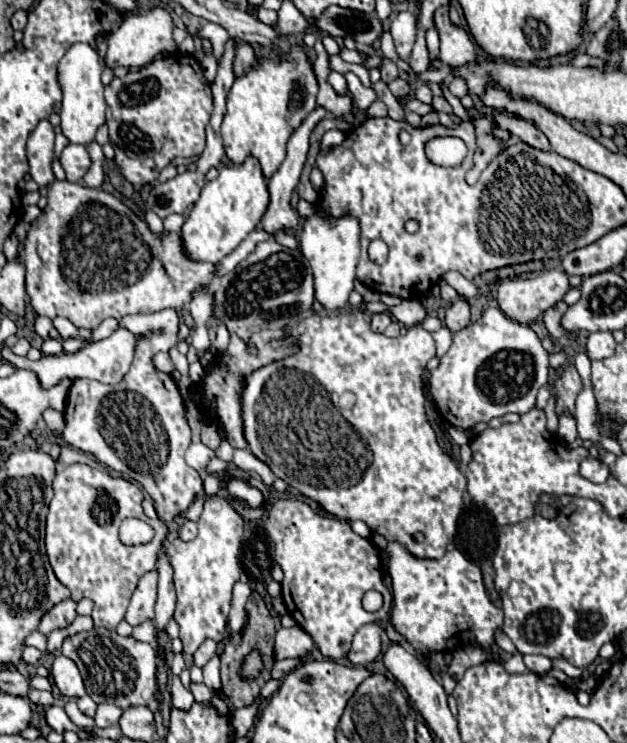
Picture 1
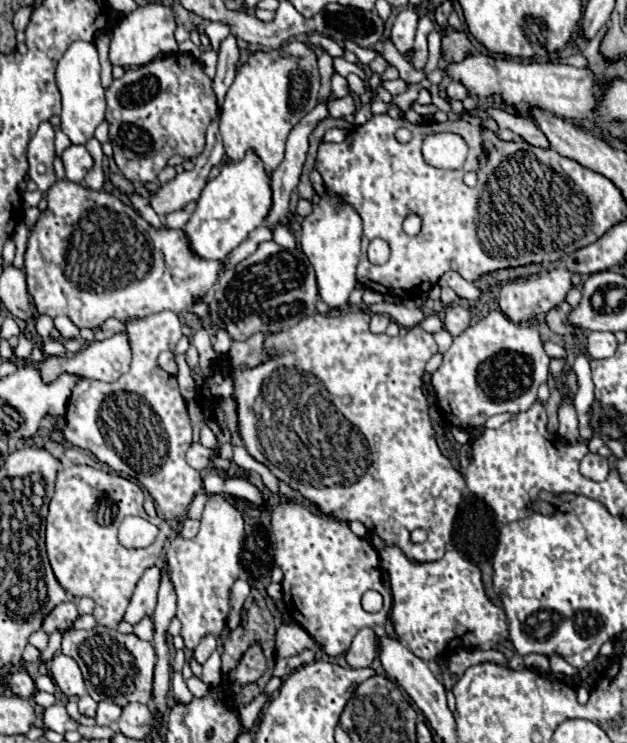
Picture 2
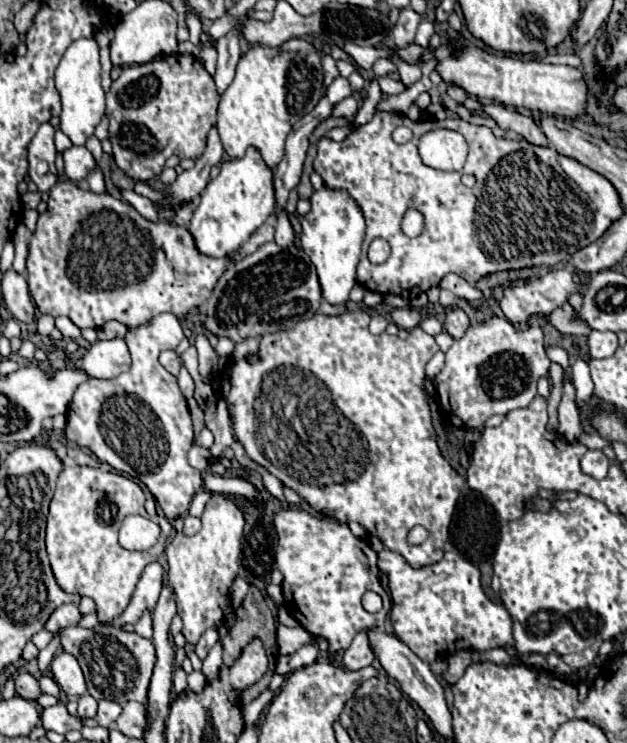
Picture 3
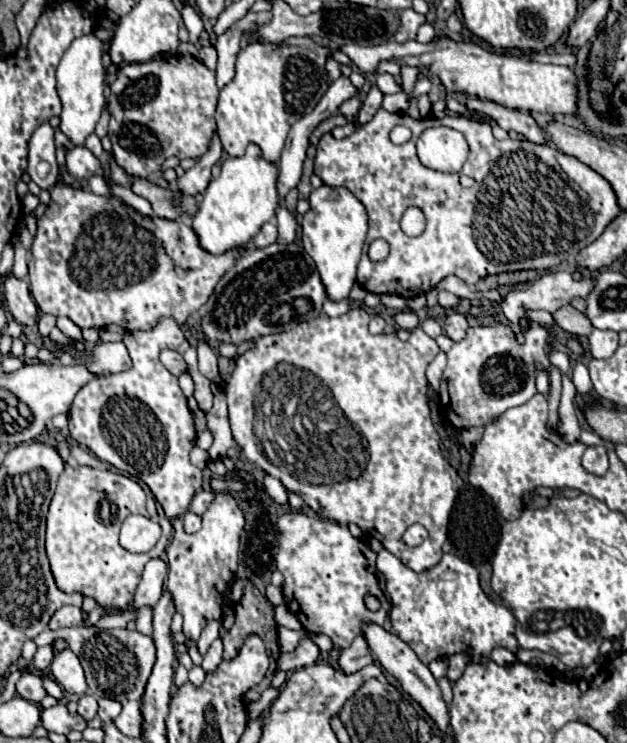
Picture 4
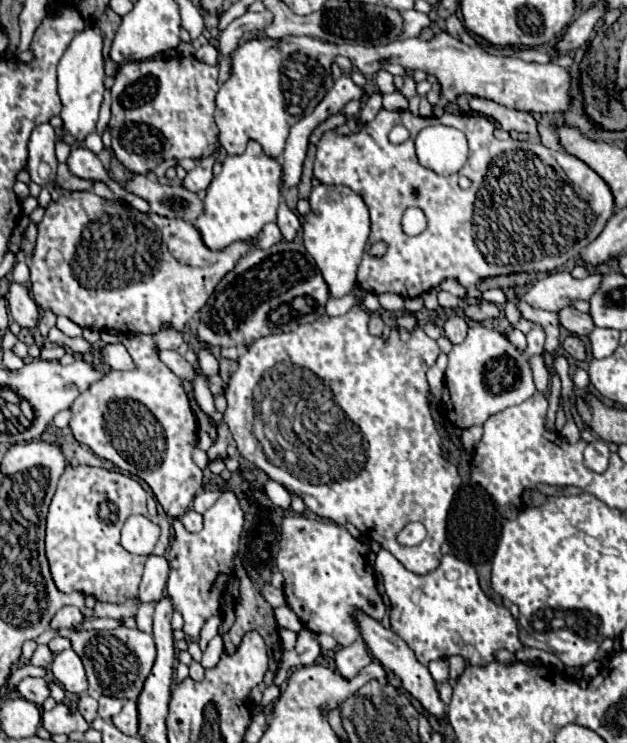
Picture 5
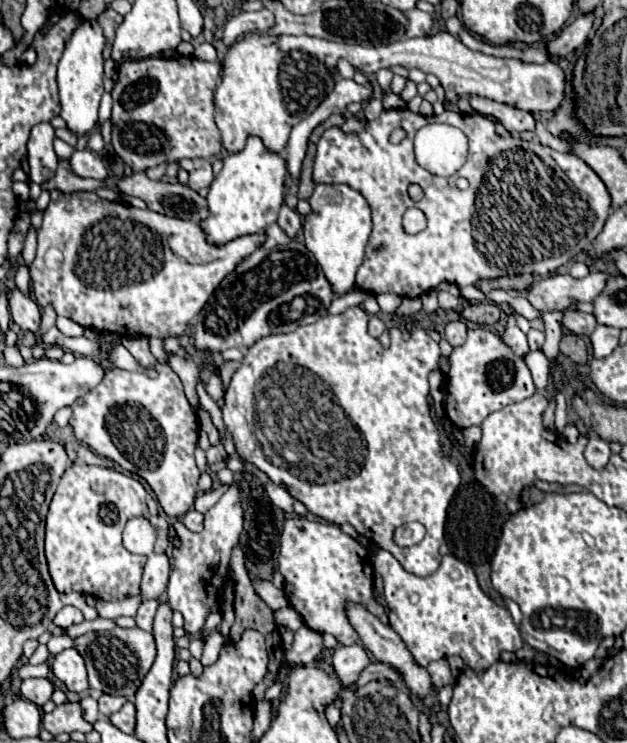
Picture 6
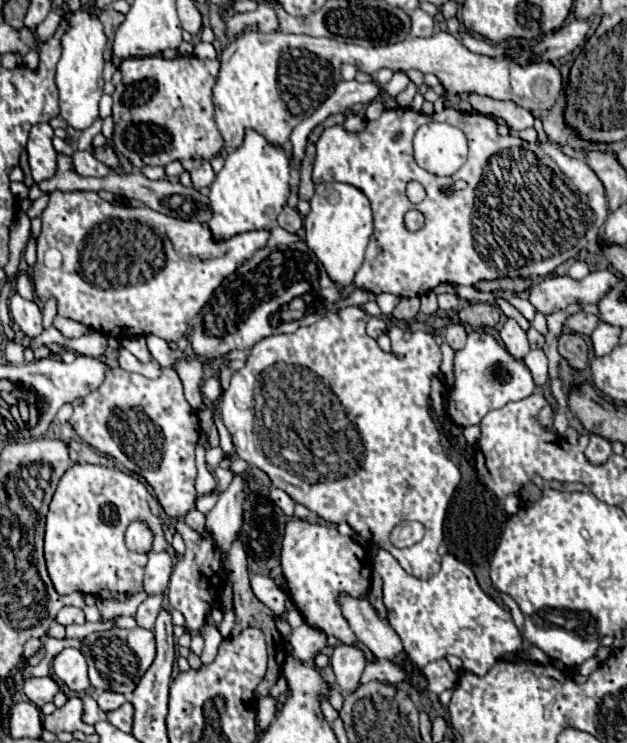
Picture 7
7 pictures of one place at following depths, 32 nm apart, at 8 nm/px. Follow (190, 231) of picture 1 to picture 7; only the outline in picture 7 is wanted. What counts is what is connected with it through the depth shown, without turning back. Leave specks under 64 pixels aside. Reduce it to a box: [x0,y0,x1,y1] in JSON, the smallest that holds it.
[206,132,290,240]

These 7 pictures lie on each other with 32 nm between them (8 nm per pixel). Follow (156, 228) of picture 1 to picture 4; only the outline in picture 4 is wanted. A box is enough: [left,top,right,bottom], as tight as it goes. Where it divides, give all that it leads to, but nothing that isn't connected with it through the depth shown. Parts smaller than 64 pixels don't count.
[110,181,154,216]

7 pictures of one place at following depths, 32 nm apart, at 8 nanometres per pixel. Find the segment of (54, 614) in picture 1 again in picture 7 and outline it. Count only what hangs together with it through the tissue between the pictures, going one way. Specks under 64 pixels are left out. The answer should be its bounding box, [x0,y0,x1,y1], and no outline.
[56,606,84,626]

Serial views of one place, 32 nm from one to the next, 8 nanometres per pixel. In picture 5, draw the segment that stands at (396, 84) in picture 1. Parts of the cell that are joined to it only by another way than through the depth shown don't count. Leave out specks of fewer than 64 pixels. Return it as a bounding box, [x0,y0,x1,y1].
[376,70,396,94]

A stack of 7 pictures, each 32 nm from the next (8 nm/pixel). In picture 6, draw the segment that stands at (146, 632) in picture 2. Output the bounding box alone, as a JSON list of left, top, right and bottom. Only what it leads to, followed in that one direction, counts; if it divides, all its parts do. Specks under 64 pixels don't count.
[136,600,158,632]

